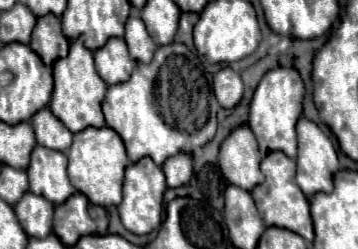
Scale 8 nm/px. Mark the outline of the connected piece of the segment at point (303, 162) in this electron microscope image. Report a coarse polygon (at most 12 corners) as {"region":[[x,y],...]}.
{"region":[[298,120],[296,182],[306,198],[332,190],[330,138]]}

